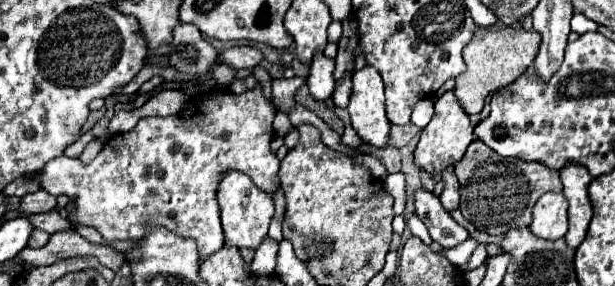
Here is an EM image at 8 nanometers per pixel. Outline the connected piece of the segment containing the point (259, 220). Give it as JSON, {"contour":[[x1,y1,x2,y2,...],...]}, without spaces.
{"contour":[[227,171,217,189,217,201,221,207,221,223,225,233,225,245,233,247,249,247,257,249,263,237,267,235,269,221,273,217,273,201,271,195,261,191,247,175,239,171]]}

